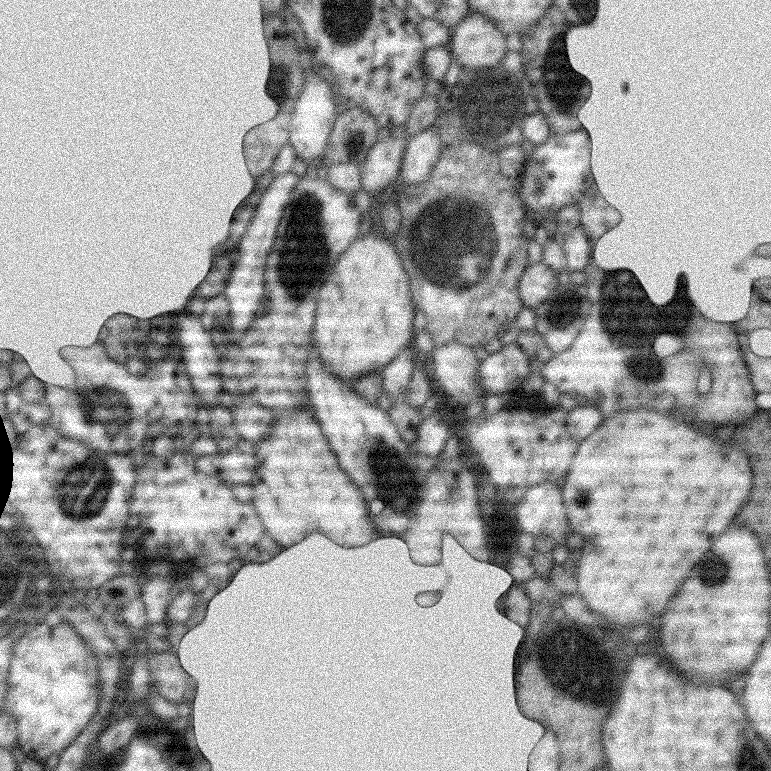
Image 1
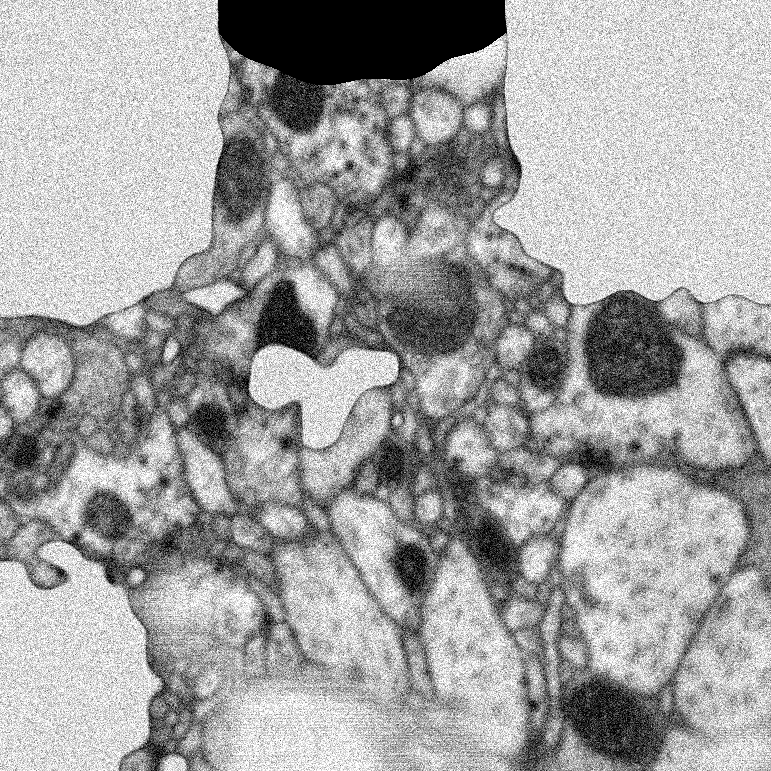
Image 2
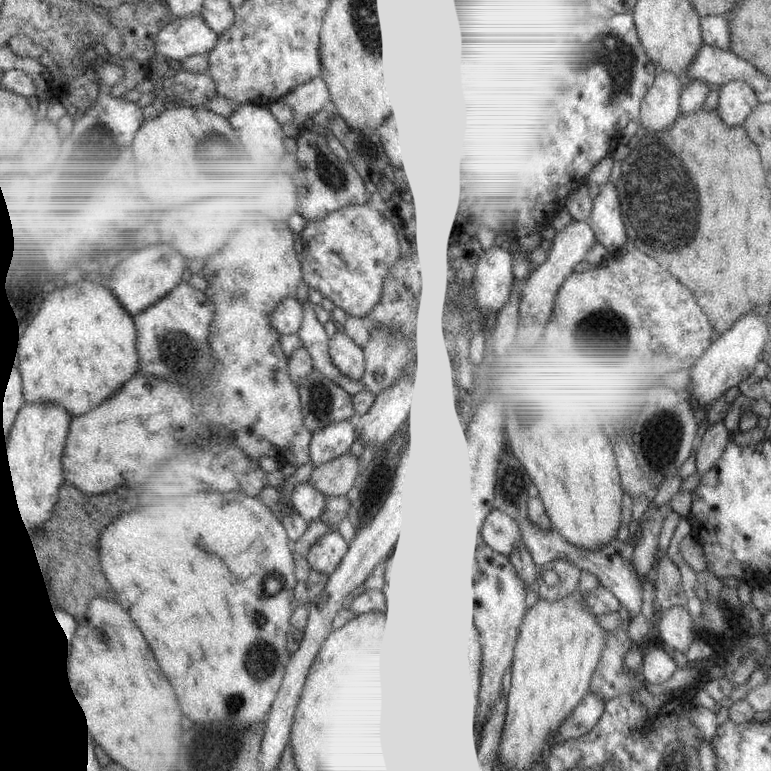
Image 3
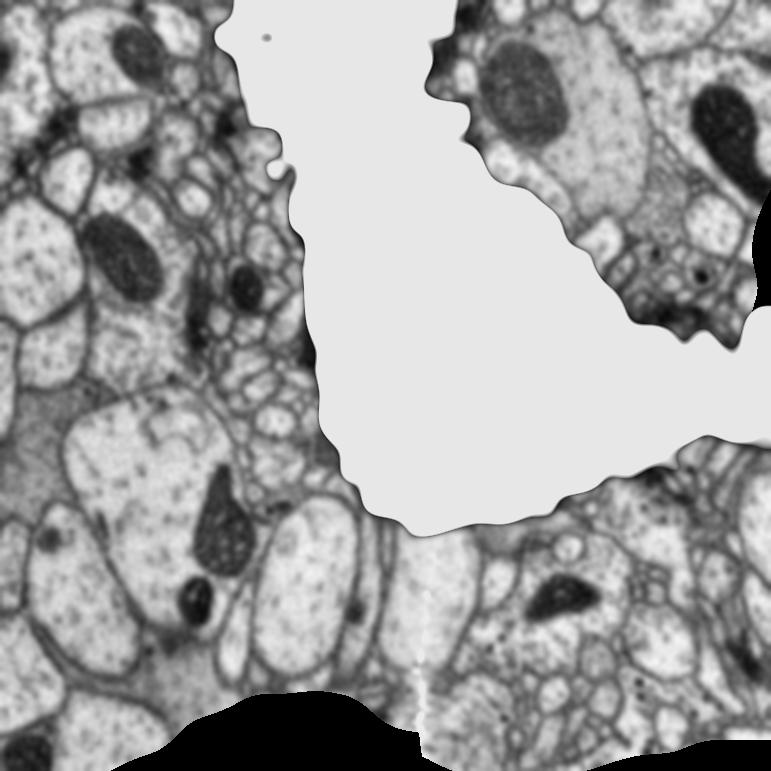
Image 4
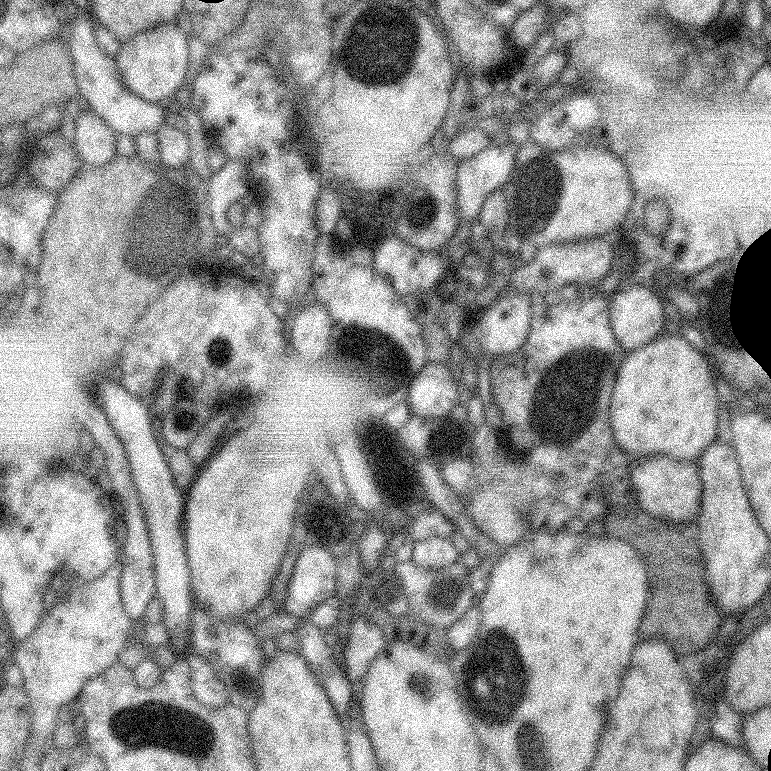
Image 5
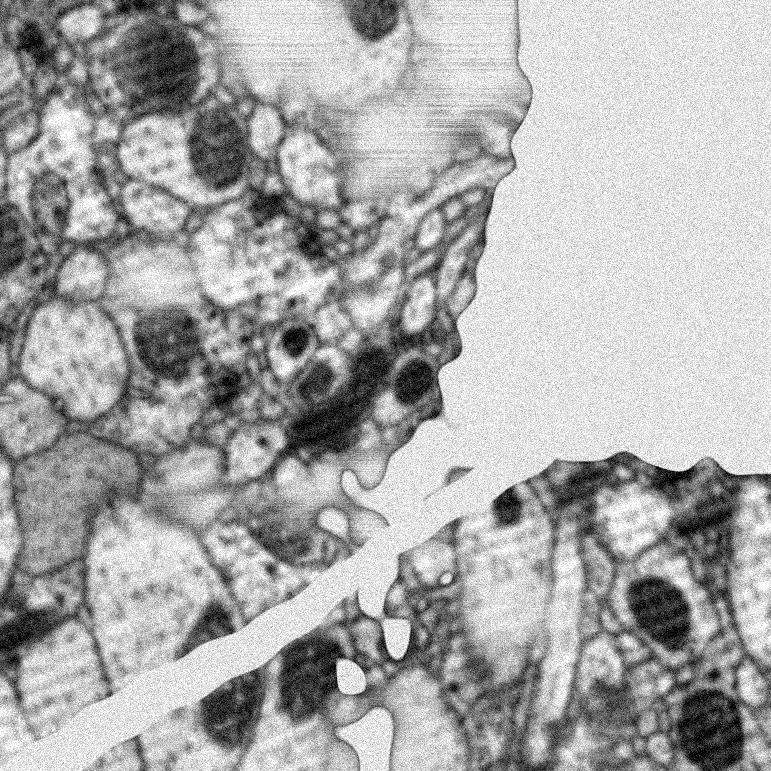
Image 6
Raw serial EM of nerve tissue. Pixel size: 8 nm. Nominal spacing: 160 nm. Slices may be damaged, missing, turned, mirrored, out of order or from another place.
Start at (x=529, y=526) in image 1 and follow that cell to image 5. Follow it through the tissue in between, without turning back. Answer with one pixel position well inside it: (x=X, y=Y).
(x=436, y=553)

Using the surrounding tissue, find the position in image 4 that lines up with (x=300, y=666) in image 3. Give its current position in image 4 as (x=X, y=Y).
(x=265, y=542)

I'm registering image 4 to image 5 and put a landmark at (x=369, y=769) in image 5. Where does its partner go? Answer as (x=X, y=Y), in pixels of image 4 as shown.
(x=355, y=628)

